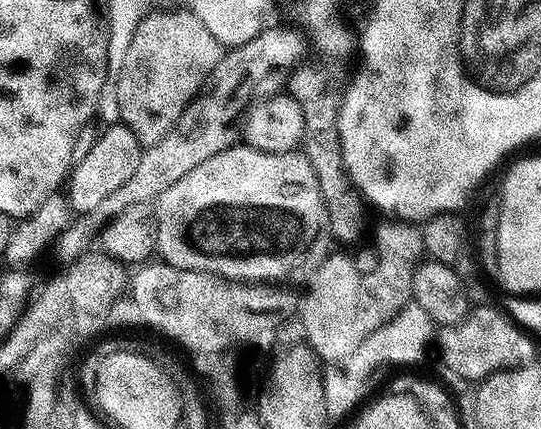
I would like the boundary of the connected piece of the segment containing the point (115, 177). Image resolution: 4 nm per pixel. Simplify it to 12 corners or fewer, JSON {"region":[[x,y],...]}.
{"region":[[107,126],[77,159],[68,201],[100,208],[136,172],[144,147],[128,127]]}

